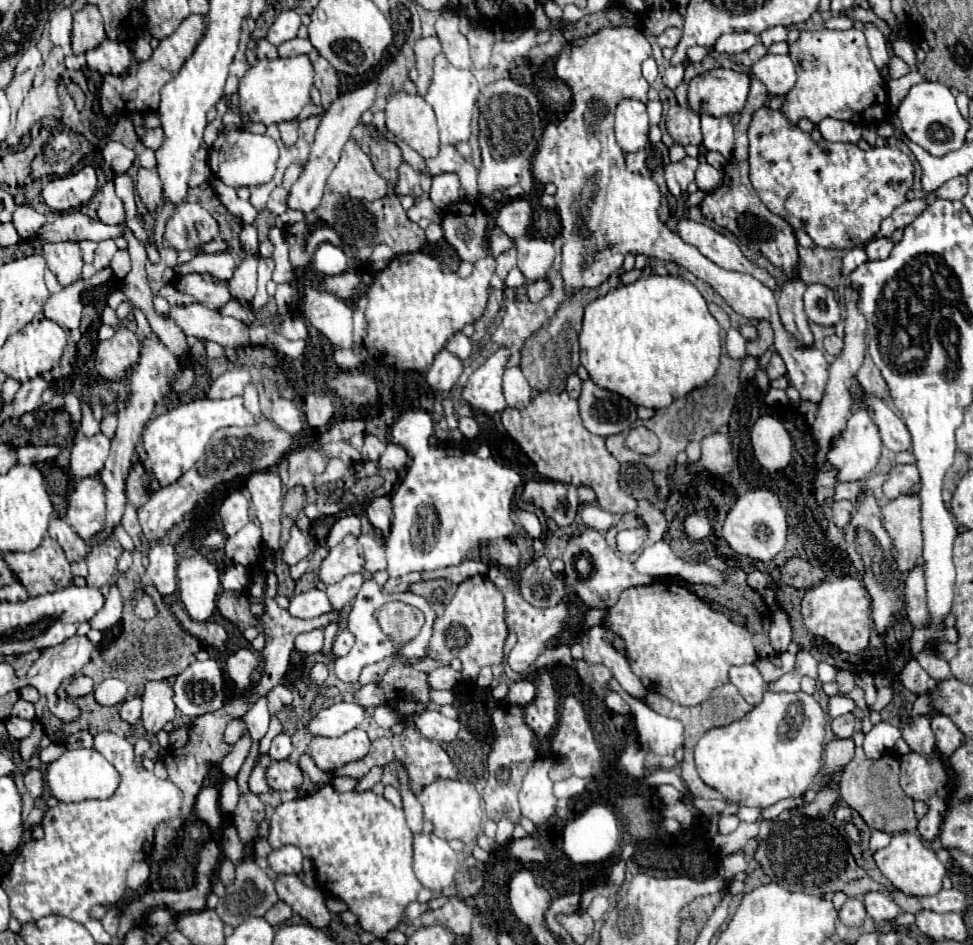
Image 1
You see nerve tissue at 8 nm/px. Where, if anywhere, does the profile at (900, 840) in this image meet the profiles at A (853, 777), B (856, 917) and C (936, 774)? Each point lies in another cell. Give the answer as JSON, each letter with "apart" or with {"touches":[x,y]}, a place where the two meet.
{"A":{"touches":[904,831]},"B":"apart","C":{"touches":[921,838]}}

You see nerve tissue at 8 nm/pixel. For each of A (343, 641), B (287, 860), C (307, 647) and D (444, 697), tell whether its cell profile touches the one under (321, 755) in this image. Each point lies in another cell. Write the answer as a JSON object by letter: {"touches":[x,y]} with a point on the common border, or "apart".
{"A":"apart","B":"apart","C":"apart","D":"apart"}

